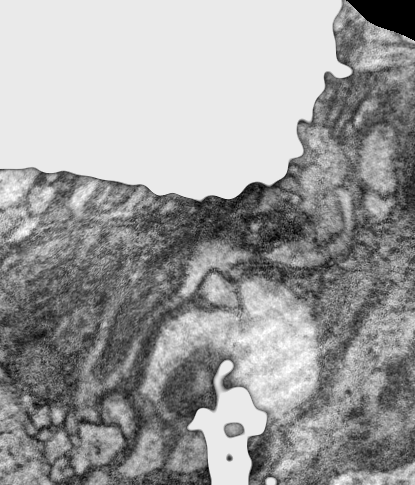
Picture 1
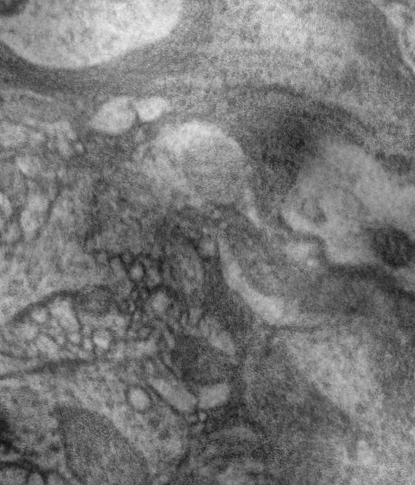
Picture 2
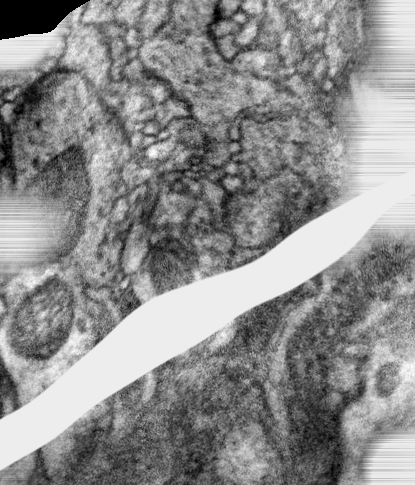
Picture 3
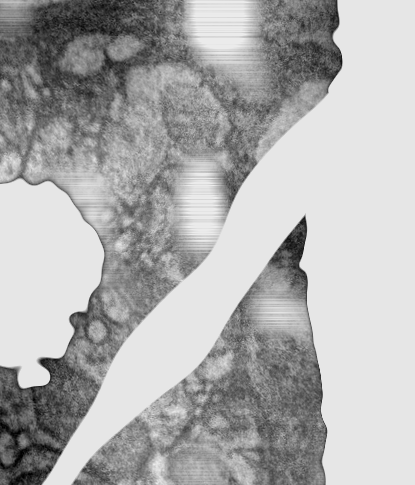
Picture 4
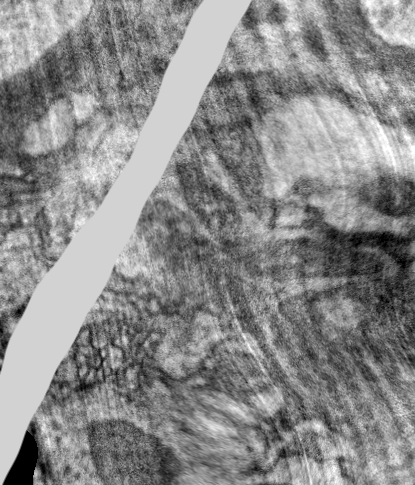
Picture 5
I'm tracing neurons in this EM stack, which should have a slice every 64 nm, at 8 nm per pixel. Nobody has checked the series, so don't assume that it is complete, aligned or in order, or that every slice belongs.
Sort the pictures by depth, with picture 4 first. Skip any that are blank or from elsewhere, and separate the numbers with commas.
4, 2, 3, 5, 1

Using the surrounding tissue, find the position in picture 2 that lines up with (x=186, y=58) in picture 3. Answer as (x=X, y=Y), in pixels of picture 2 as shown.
(x=12, y=279)

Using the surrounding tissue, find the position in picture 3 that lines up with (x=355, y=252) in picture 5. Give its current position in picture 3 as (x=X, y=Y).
(x=316, y=449)

